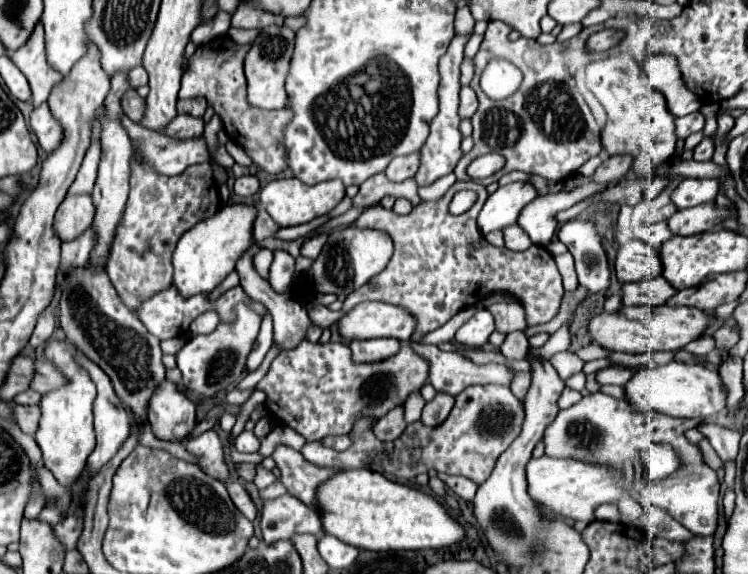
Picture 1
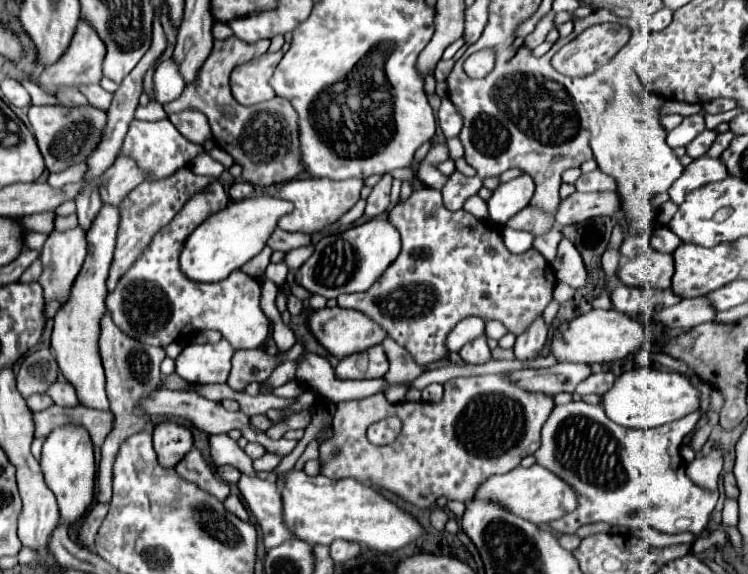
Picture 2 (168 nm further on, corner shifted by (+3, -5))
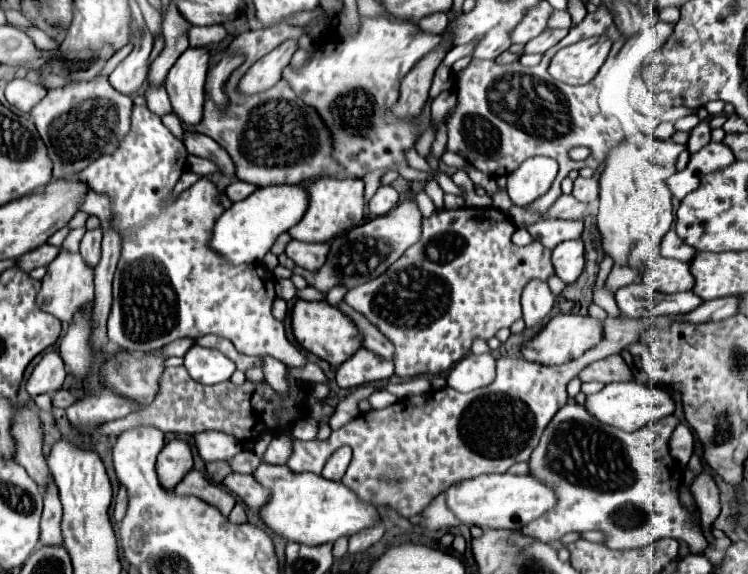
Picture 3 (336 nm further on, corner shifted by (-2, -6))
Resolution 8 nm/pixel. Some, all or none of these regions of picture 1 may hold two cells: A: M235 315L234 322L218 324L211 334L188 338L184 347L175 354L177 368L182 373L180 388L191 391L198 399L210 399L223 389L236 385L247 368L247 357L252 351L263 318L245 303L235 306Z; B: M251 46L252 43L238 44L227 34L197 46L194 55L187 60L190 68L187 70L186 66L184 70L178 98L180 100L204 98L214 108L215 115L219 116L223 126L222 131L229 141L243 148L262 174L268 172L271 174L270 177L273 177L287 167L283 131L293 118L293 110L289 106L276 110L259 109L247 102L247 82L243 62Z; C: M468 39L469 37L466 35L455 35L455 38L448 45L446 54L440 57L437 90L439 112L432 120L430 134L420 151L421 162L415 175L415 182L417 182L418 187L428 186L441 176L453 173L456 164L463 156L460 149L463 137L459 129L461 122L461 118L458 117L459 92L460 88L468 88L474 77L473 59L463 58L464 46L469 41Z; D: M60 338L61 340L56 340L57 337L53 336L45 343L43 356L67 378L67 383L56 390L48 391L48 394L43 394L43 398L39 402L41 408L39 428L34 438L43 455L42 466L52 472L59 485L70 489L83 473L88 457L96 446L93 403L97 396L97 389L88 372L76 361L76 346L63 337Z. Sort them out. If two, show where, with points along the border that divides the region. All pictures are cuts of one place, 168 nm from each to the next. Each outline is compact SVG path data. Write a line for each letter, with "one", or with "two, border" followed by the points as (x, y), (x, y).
A: one
B: one
C: two, border (463, 58), (459, 64), (458, 77), (461, 87)
D: one

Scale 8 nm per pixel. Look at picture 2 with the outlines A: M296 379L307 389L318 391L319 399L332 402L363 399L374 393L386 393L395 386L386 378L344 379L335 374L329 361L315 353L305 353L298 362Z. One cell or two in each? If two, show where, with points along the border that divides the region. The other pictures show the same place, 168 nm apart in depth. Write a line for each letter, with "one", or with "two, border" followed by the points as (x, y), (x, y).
A: one

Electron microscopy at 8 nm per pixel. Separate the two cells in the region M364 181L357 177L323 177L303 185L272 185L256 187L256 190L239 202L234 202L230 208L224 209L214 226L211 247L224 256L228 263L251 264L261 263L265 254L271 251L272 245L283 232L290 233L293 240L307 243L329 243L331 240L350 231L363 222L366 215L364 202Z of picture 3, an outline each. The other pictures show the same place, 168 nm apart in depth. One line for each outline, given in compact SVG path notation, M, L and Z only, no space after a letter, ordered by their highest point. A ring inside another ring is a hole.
M349 176L323 177L306 184L309 205L302 220L288 230L292 239L307 243L329 243L339 234L359 226L367 213L364 185L363 178Z
M306 184L256 187L250 196L224 209L216 220L210 245L215 252L224 256L228 263L235 265L261 263L265 254L271 251L278 236L302 220L308 205L309 196Z

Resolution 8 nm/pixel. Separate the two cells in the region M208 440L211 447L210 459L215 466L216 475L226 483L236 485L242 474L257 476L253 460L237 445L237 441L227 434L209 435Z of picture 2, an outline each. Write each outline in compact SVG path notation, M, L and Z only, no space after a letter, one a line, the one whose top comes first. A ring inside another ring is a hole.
M227 434L209 435L210 459L212 465L220 467L231 465L239 472L248 476L257 476L257 470L253 467L253 460L248 457L244 449L237 445L237 441Z
M222 465L220 467L215 467L216 475L219 475L221 479L224 479L226 483L230 485L236 485L239 479L241 478L241 472L239 469L231 465Z

